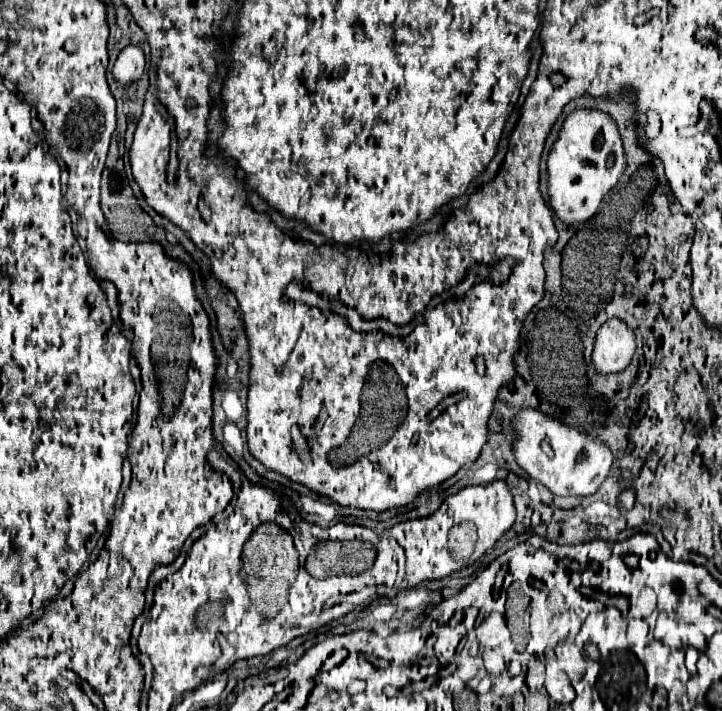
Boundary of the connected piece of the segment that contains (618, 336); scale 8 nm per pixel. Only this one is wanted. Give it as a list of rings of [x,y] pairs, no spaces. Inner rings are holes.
[[[617,318],[607,320],[598,330],[592,353],[593,364],[600,375],[622,373],[636,353],[633,331]]]

